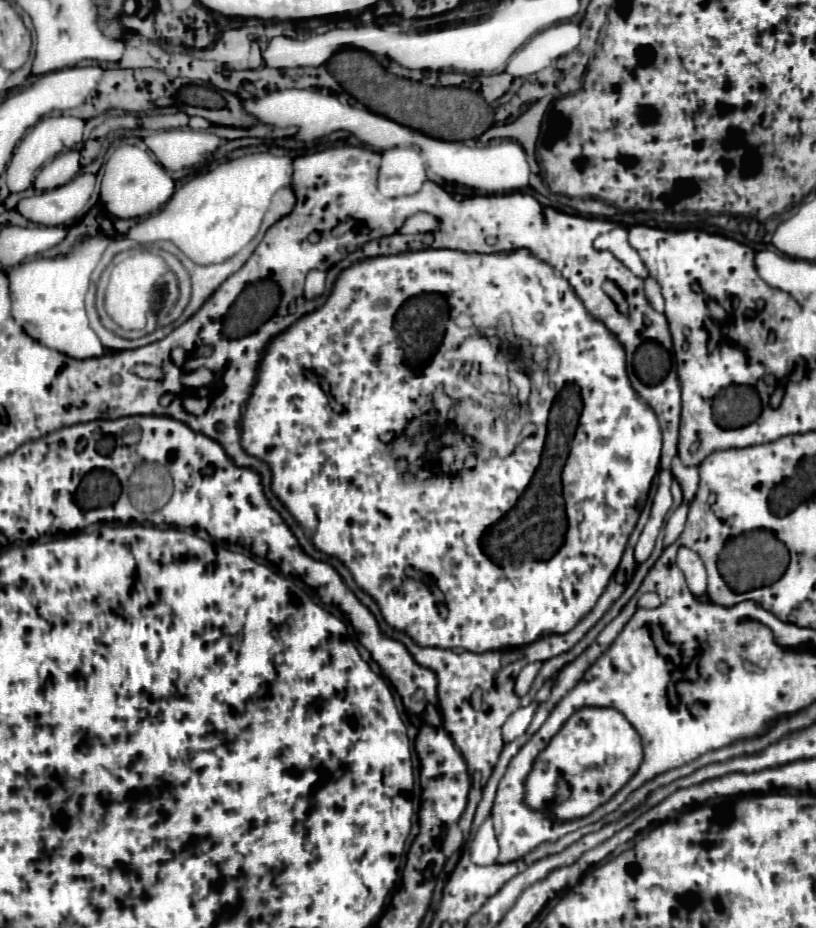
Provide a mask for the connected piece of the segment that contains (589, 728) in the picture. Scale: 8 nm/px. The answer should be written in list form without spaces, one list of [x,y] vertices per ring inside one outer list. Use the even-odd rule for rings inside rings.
[[[582,708],[566,720],[562,730],[536,756],[526,778],[524,802],[560,822],[584,818],[608,802],[636,774],[640,762],[642,740],[622,712],[614,708]]]

